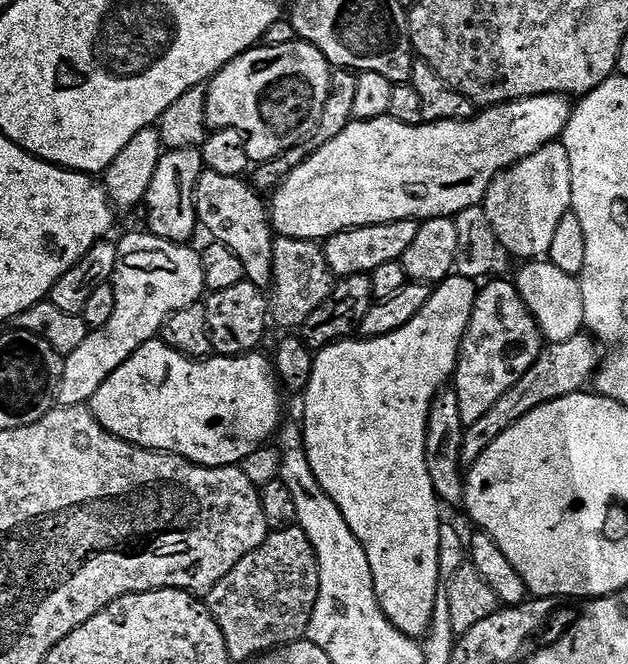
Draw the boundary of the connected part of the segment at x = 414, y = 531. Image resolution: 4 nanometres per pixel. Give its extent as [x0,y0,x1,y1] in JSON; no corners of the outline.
[302,274,477,638]

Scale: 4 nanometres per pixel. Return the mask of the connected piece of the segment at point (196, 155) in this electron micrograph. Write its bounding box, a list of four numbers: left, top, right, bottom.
[146,148,205,244]

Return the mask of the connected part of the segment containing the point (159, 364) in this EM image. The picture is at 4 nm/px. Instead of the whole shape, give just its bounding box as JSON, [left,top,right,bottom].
[90,338,282,468]

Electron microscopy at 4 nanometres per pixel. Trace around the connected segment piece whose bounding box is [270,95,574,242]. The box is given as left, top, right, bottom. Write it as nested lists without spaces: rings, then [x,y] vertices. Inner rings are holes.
[[[531,96],[525,100],[510,100],[507,104],[488,106],[471,120],[438,120],[425,122],[418,126],[406,126],[402,122],[393,120],[391,116],[379,116],[377,120],[353,120],[338,134],[338,138],[330,138],[330,142],[319,145],[297,168],[288,175],[280,184],[280,187],[270,196],[270,223],[279,235],[290,238],[302,238],[323,242],[334,234],[345,232],[351,228],[369,228],[372,224],[393,224],[396,220],[414,220],[423,222],[434,216],[447,216],[455,218],[462,210],[483,205],[484,195],[492,185],[499,172],[504,172],[512,164],[516,164],[522,158],[537,152],[546,144],[559,141],[564,135],[564,128],[568,125],[568,119],[572,116],[574,104],[569,97],[562,96]]]

